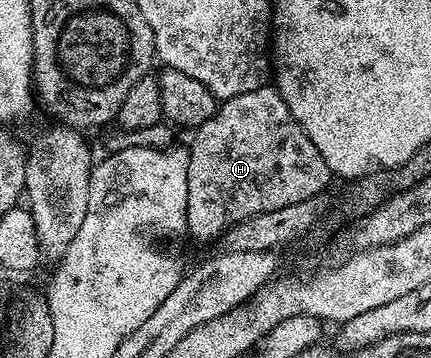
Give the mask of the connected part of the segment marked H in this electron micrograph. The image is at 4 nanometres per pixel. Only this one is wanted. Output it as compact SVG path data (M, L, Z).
M274 86L249 90L249 94L237 94L222 101L216 107L213 118L194 129L189 158L189 202L185 232L195 240L218 241L228 228L245 218L253 218L262 212L277 210L281 206L293 206L293 202L305 202L305 198L324 195L333 177L325 160L309 142L309 134L293 118L289 106Z

